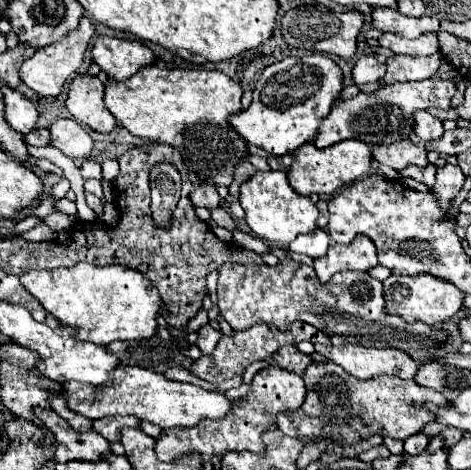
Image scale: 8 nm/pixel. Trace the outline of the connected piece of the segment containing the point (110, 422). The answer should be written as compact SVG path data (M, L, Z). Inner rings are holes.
M112 416L112 418L104 418L104 420L94 420L94 430L98 434L102 434L106 440L110 442L120 442L120 430L124 426L140 426L140 418L136 416Z

